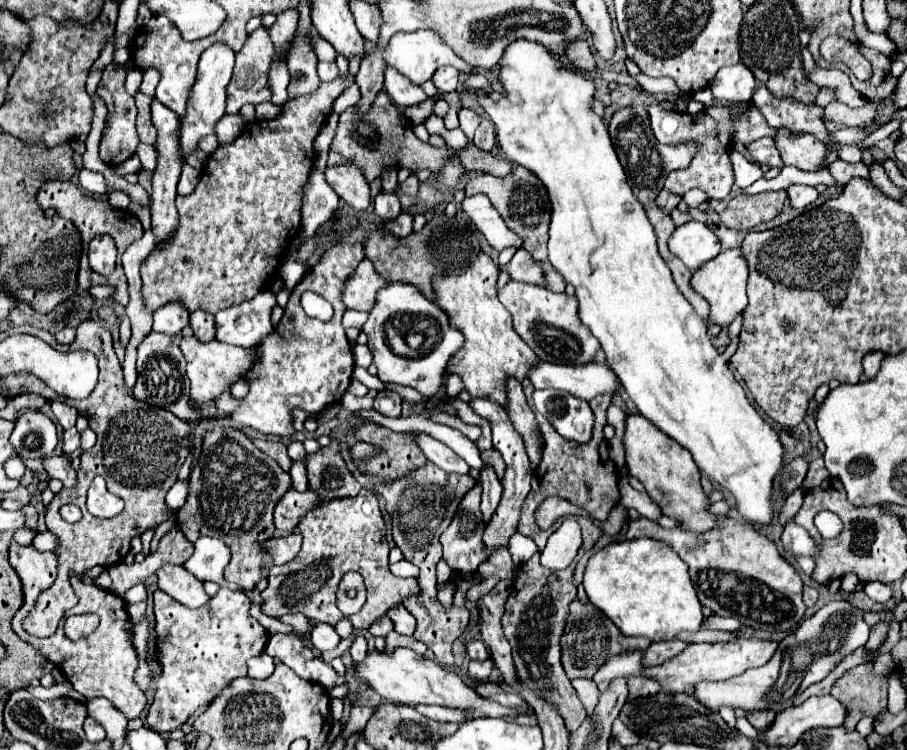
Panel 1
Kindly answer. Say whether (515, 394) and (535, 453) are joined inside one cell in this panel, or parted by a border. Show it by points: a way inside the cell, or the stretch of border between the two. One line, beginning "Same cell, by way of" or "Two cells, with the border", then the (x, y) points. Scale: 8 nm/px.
Same cell, by way of (526, 424)

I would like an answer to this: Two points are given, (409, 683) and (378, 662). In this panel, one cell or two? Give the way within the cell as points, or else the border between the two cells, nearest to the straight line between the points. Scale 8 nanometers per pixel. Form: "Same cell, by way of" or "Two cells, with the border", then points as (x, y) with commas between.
Same cell, by way of (394, 676)

